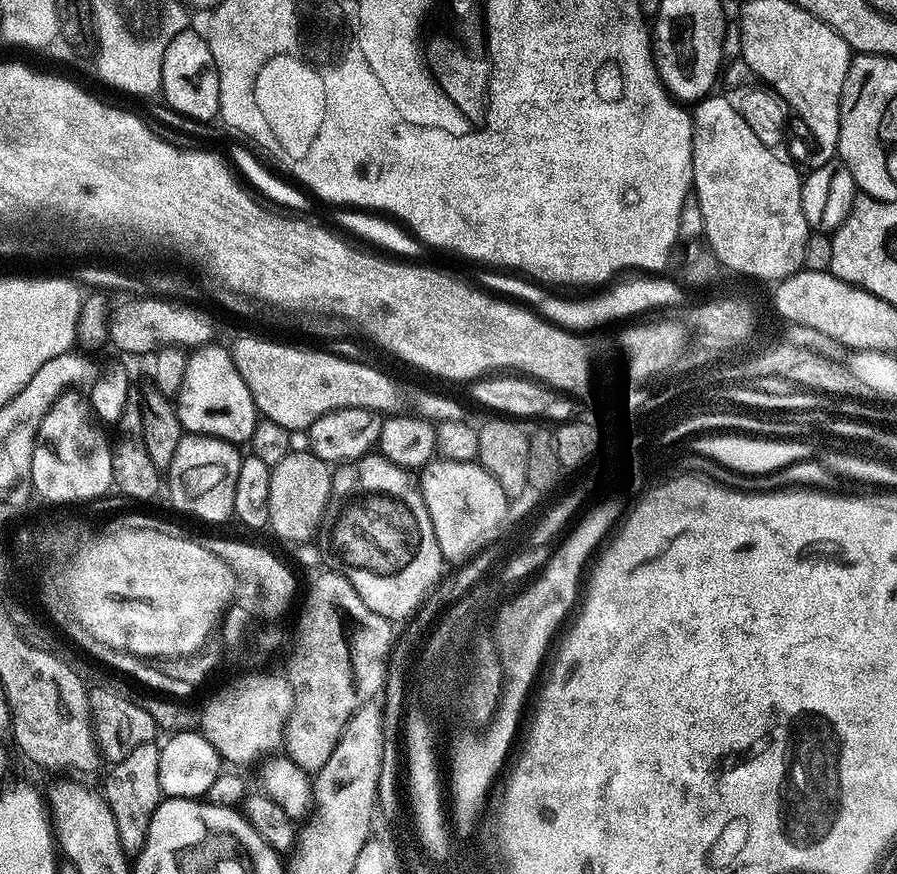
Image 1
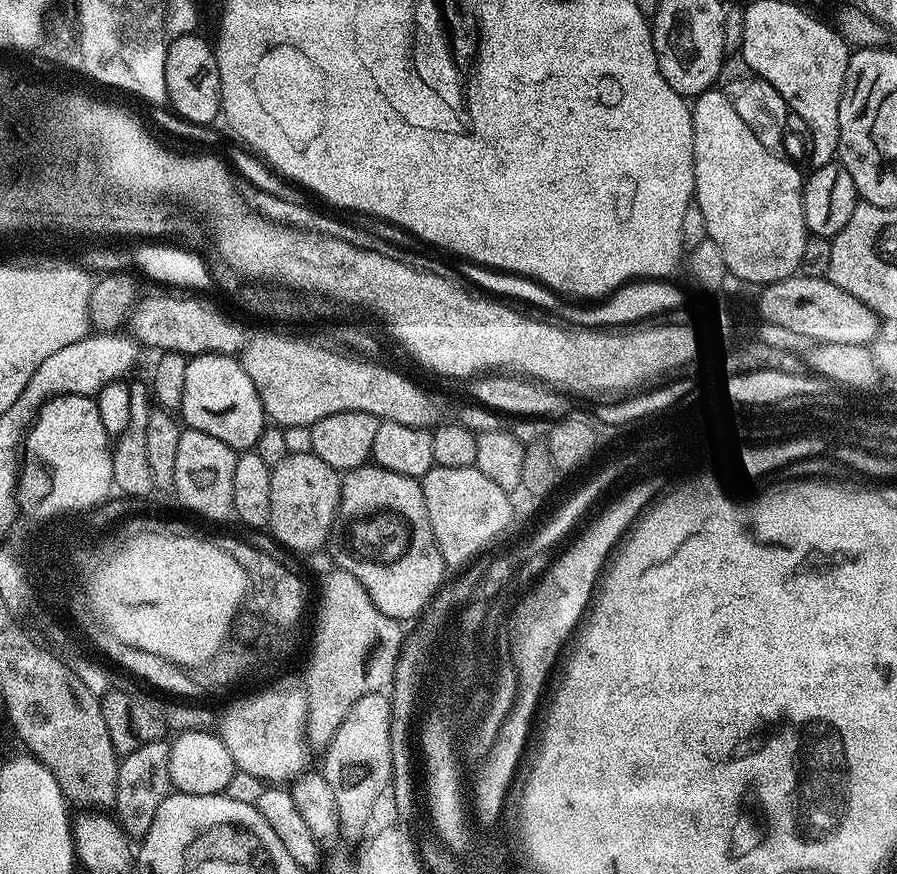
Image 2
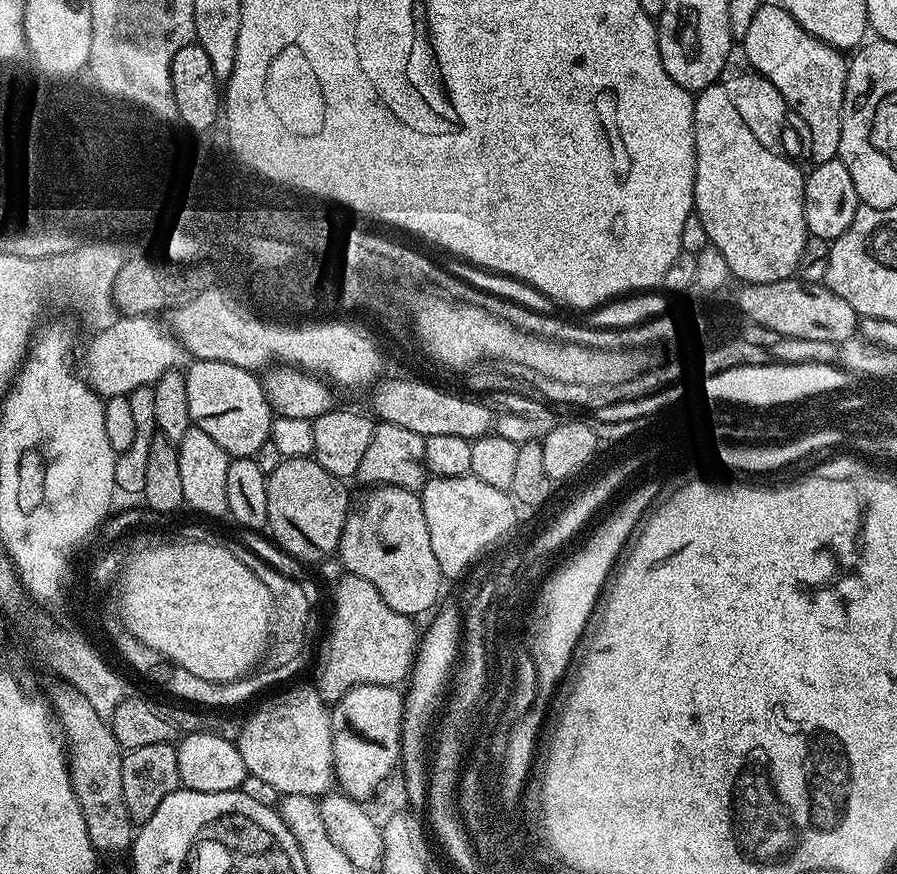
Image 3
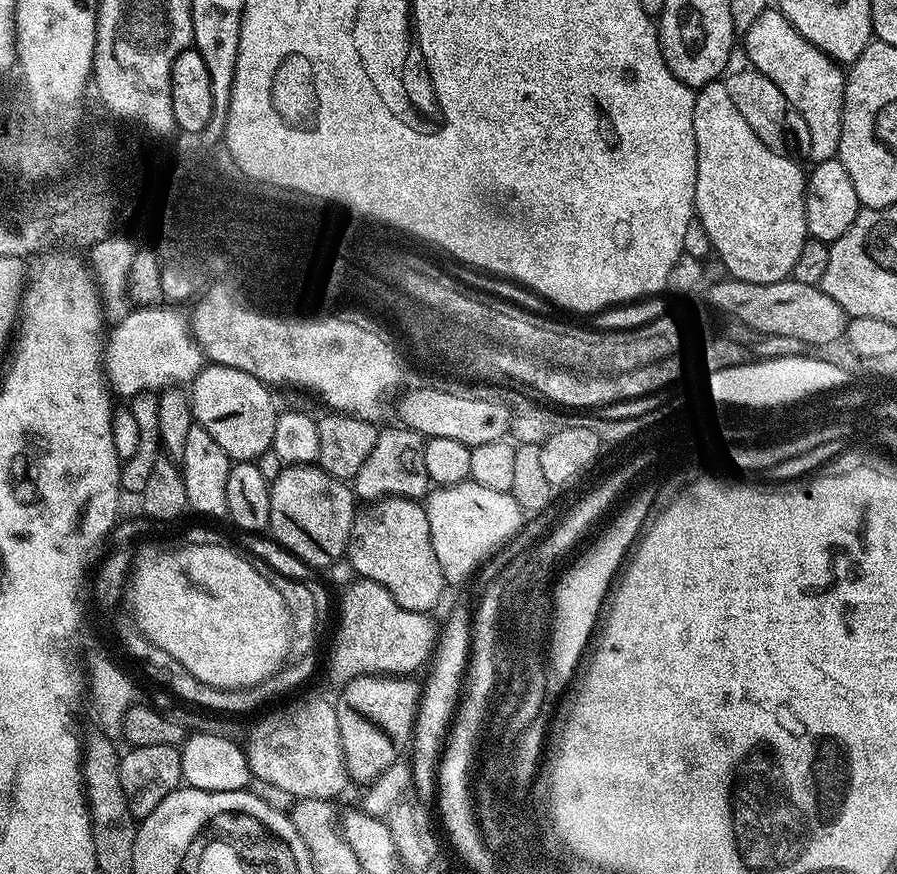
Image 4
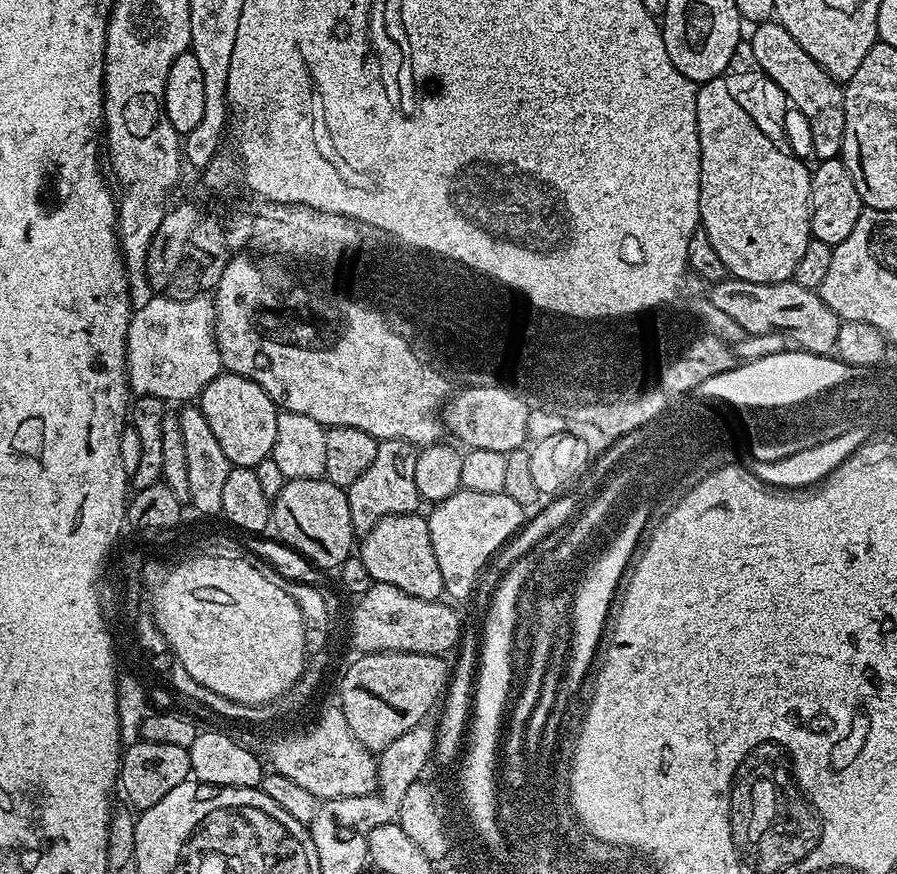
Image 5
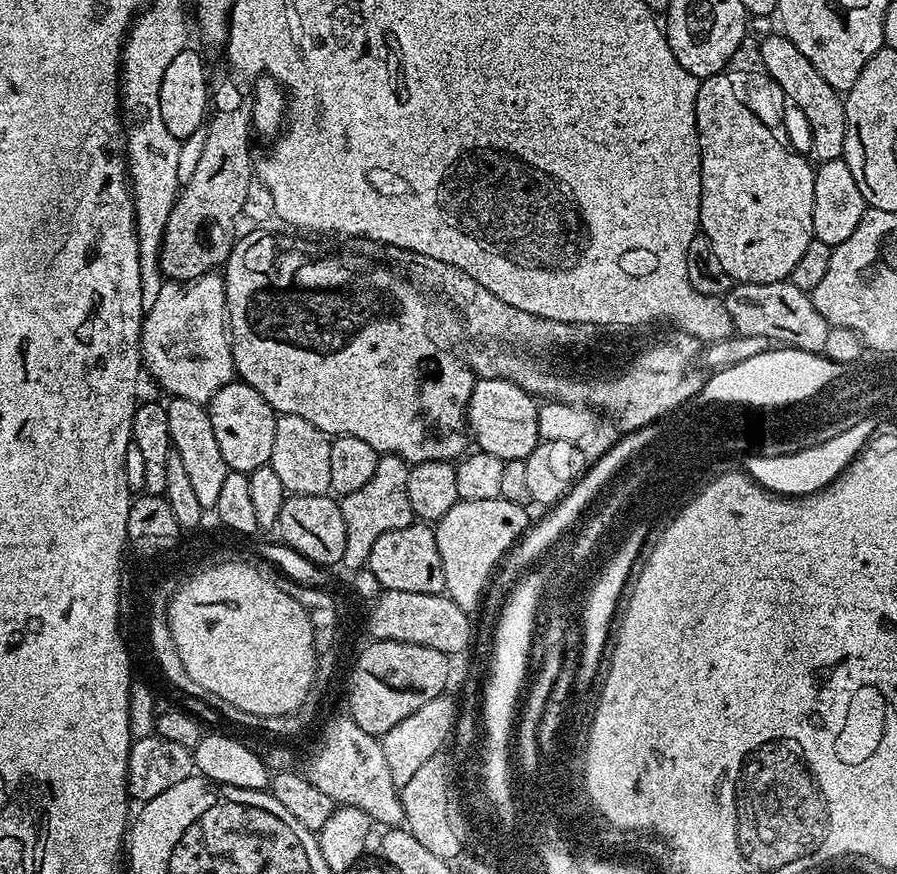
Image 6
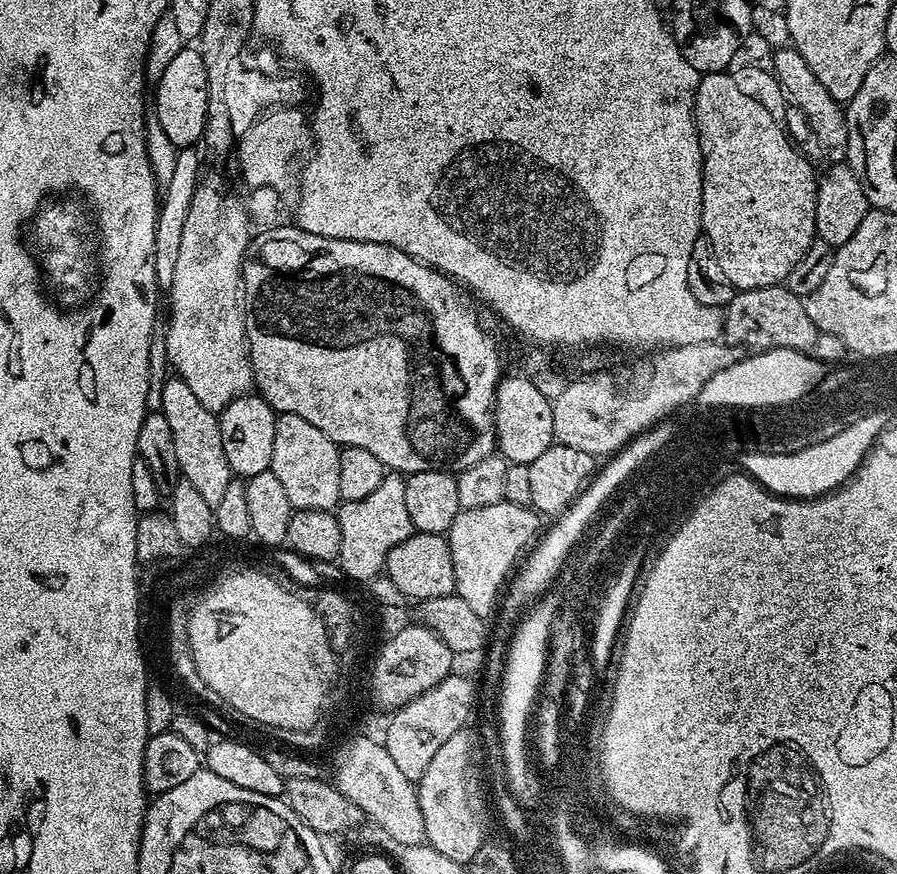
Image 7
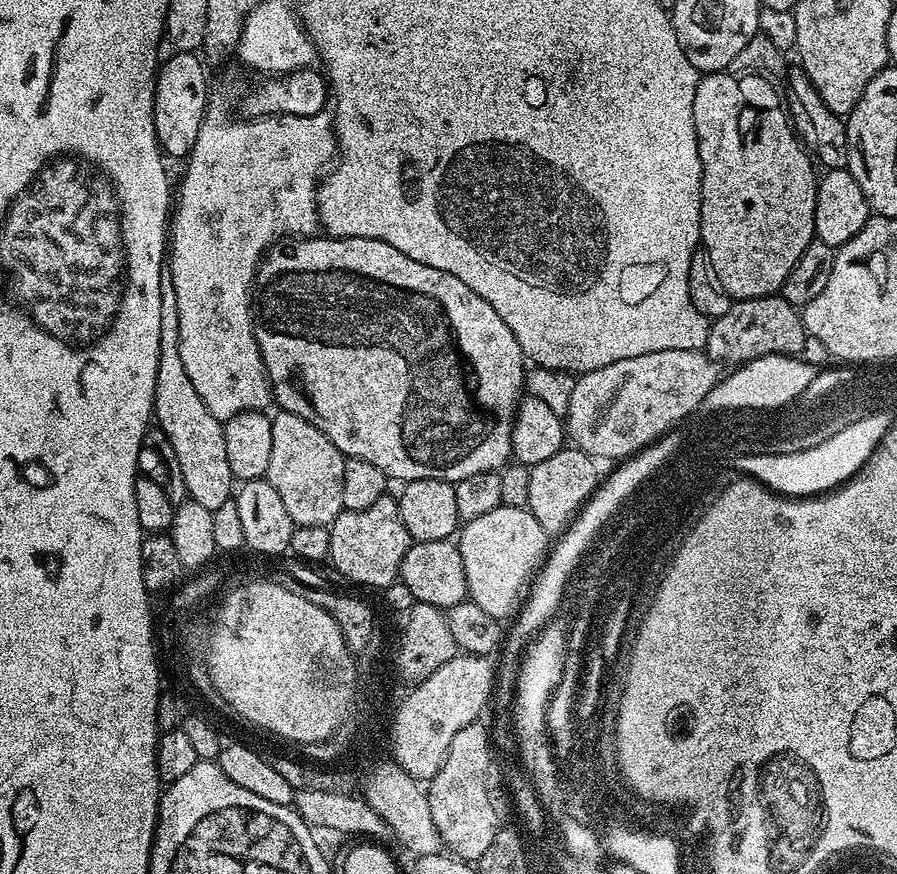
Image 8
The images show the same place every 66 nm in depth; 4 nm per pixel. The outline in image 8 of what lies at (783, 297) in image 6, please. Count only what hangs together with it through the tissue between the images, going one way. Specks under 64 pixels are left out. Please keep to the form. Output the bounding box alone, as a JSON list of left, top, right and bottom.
[706,294,805,366]

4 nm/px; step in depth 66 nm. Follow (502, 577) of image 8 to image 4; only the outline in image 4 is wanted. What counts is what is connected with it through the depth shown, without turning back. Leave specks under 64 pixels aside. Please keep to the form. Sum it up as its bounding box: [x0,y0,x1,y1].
[426,478,526,585]

